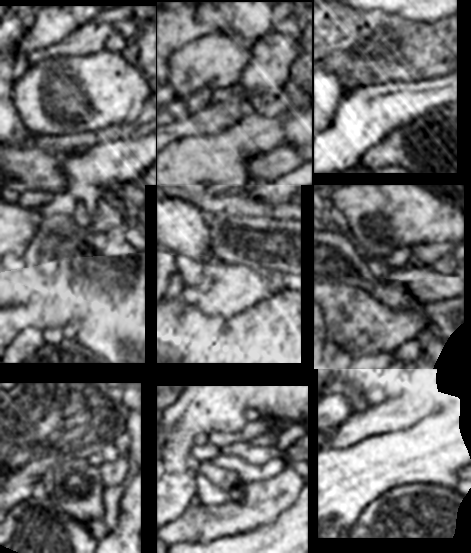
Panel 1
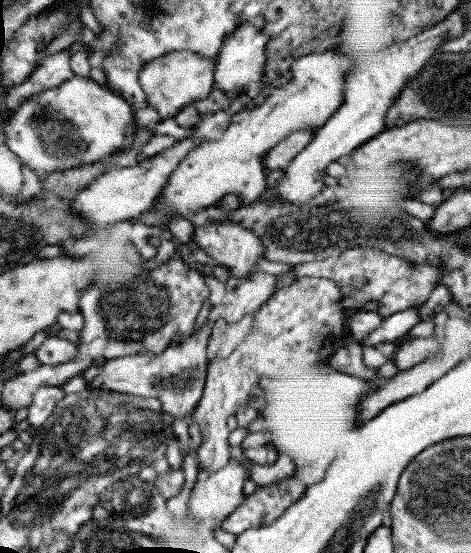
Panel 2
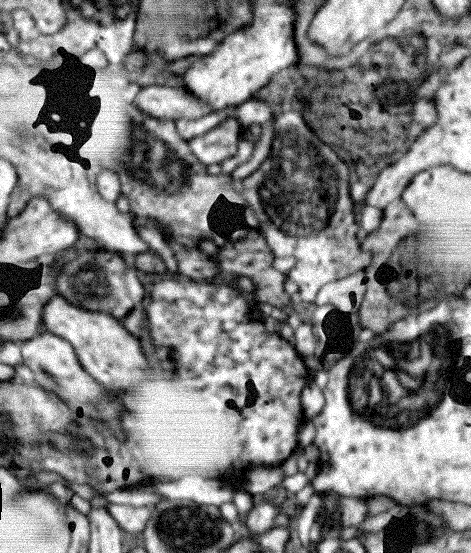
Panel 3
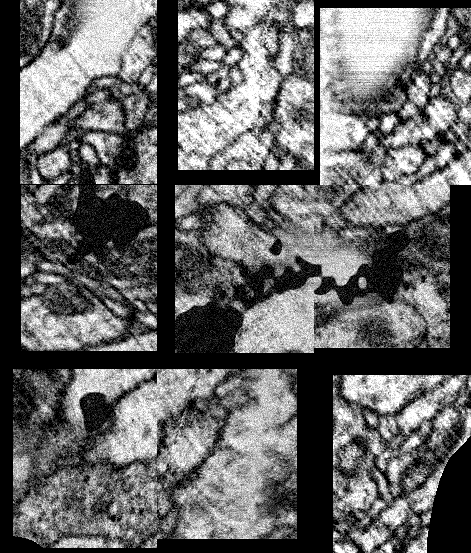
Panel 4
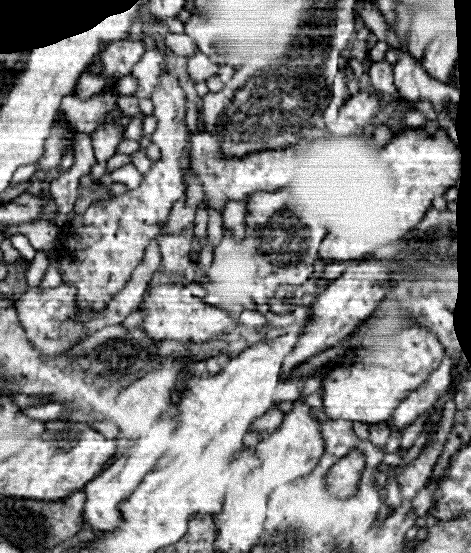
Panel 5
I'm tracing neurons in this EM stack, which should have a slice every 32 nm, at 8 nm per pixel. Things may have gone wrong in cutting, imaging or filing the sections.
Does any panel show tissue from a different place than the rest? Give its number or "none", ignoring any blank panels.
3

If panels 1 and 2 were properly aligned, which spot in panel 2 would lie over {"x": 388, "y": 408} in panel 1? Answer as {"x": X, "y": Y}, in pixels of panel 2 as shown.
{"x": 399, "y": 379}

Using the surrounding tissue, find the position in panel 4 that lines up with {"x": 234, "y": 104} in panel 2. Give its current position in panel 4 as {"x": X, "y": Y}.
{"x": 203, "y": 404}

